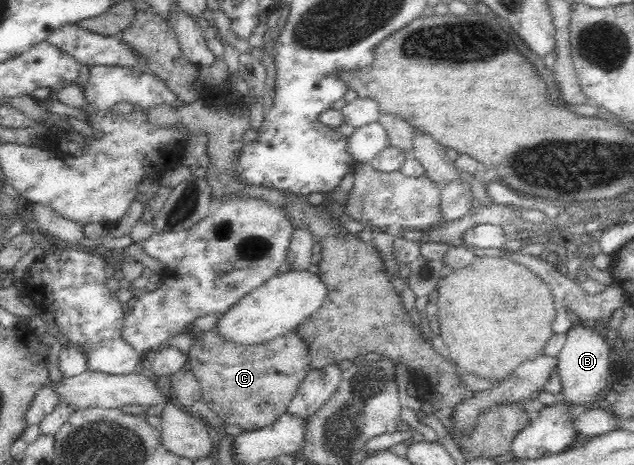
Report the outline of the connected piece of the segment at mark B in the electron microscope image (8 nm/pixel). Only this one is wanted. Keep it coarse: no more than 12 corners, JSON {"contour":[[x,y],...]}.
{"contour":[[573,319],[558,354],[560,400],[590,407],[607,389],[612,346]]}

